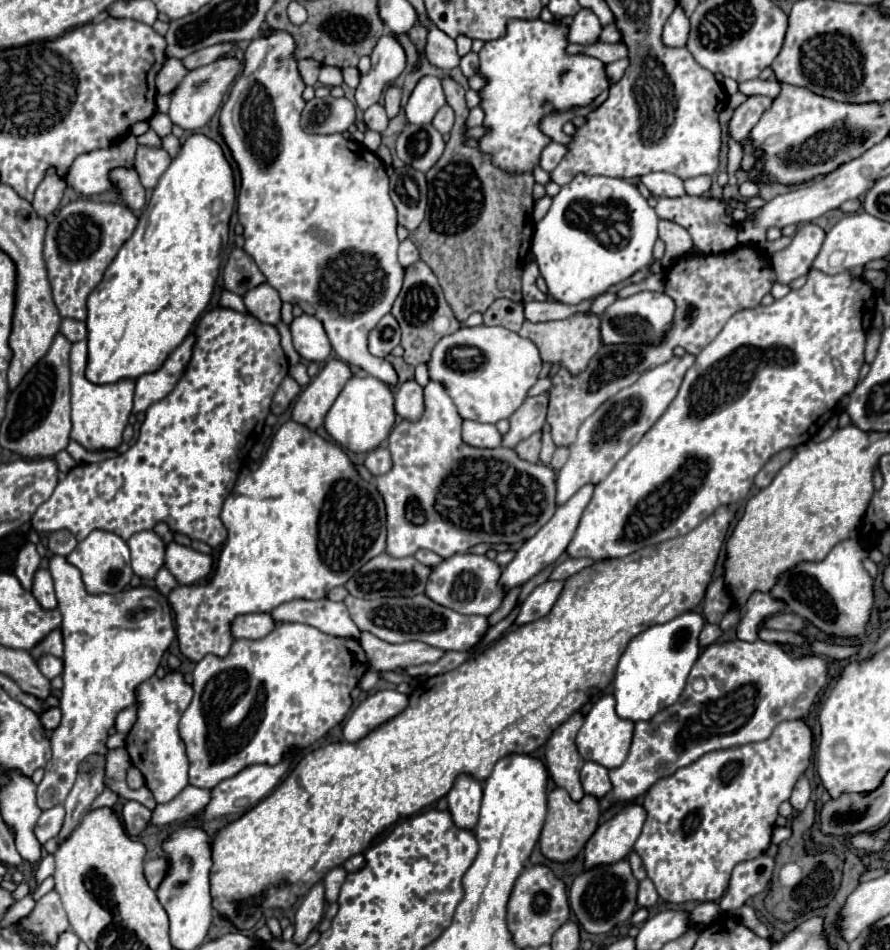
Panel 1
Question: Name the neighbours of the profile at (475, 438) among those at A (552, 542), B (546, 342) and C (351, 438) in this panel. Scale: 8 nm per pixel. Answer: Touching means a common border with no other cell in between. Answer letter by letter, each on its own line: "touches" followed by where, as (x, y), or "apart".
A: apart
B: apart
C: apart

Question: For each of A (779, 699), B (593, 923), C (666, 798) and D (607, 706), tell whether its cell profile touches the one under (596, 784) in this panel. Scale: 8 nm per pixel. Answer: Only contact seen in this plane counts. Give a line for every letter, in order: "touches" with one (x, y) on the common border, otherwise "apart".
A: touches (609, 785)
B: apart
C: apart
D: touches (599, 763)

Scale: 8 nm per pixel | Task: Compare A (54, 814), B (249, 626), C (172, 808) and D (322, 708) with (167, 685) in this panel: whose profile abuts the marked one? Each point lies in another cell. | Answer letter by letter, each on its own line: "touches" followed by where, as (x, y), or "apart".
A: apart
B: apart
C: touches (174, 797)
D: touches (180, 735)

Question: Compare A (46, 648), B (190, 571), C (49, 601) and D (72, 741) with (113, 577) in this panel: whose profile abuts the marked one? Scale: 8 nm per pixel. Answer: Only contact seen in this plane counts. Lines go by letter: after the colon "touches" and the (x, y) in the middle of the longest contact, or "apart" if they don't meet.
A: apart
B: apart
C: apart
D: touches (85, 587)

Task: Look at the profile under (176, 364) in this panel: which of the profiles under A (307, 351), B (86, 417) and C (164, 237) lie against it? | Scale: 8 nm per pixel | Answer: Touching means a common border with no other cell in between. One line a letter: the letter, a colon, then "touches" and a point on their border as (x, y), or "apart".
A: apart
B: touches (133, 396)
C: touches (164, 359)

